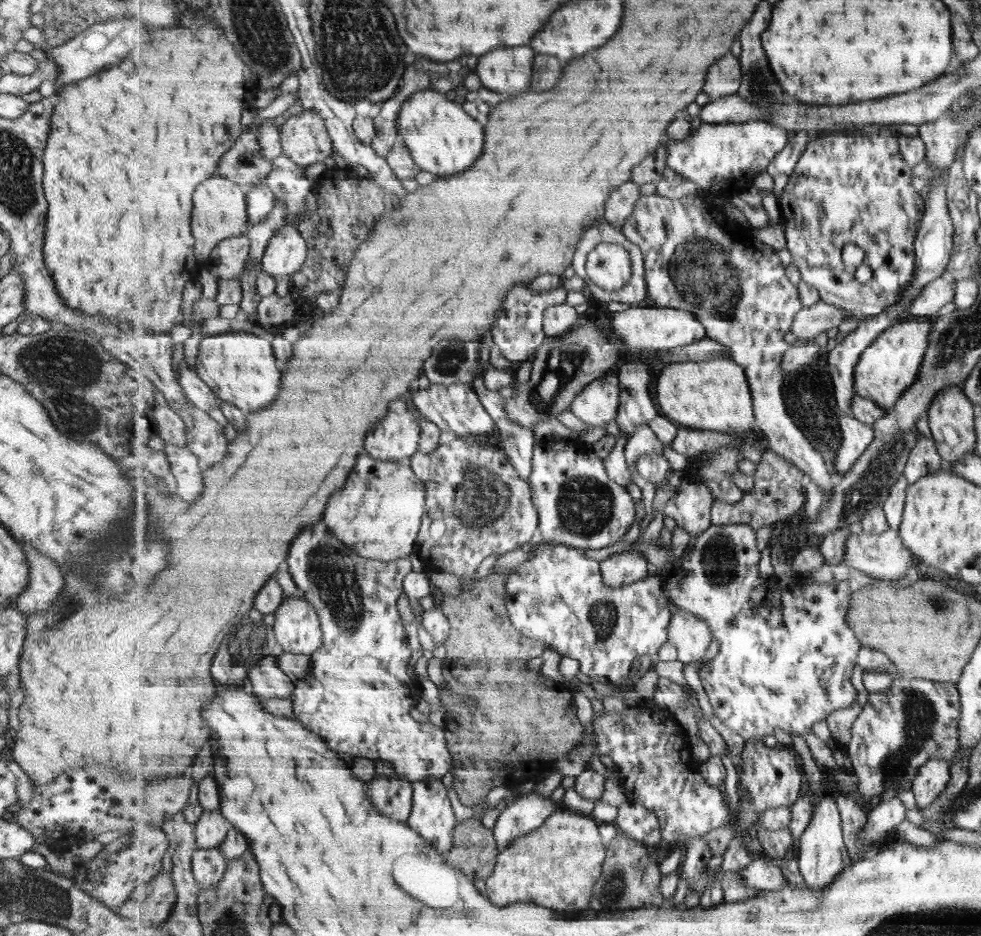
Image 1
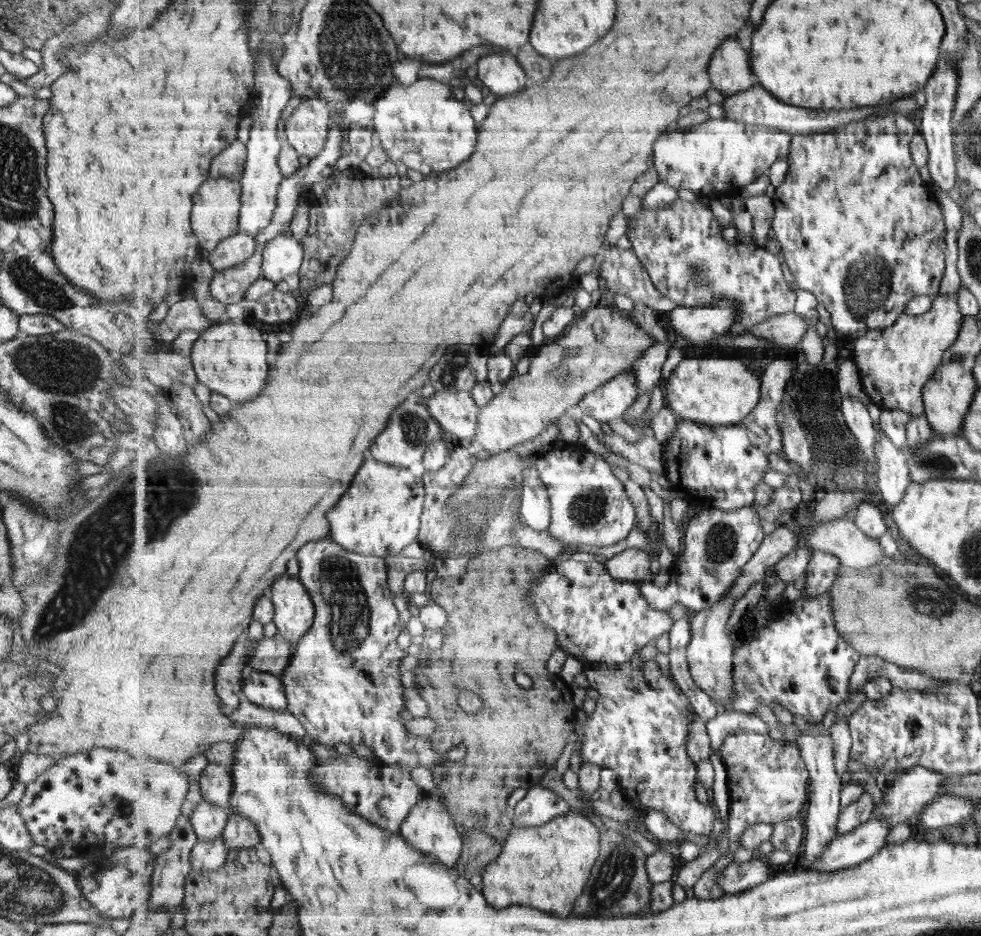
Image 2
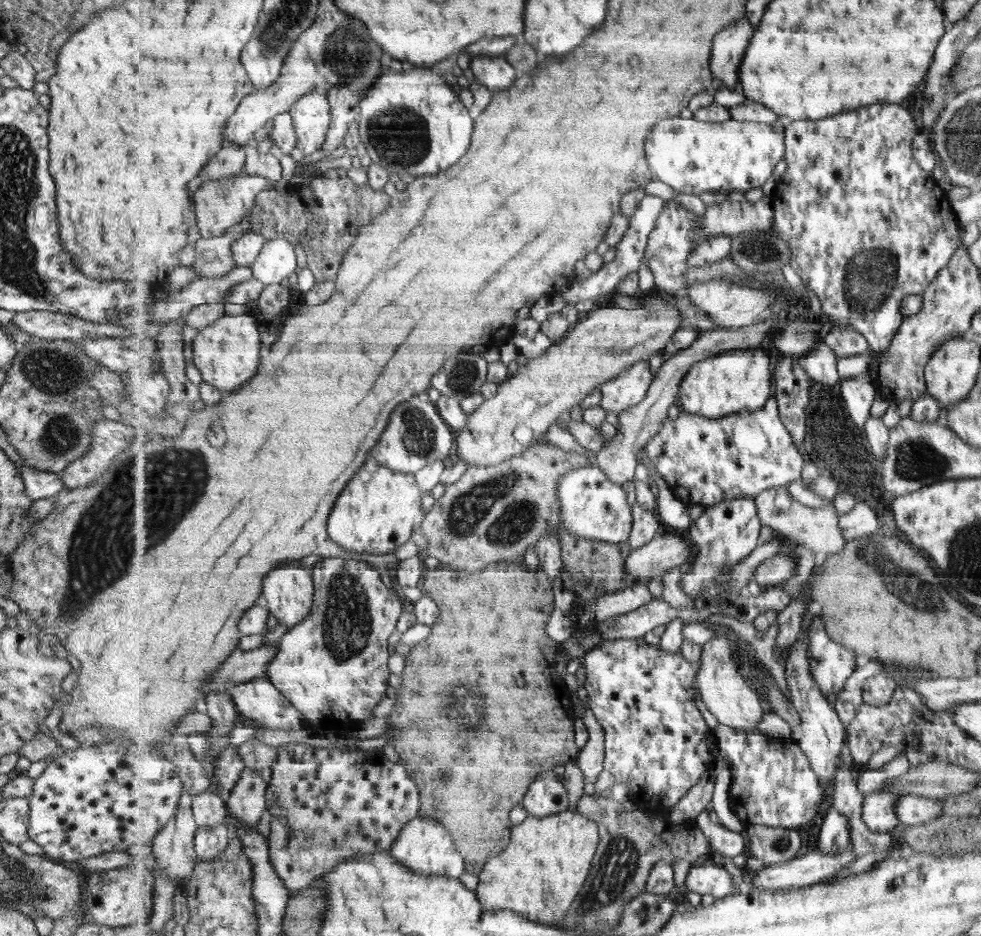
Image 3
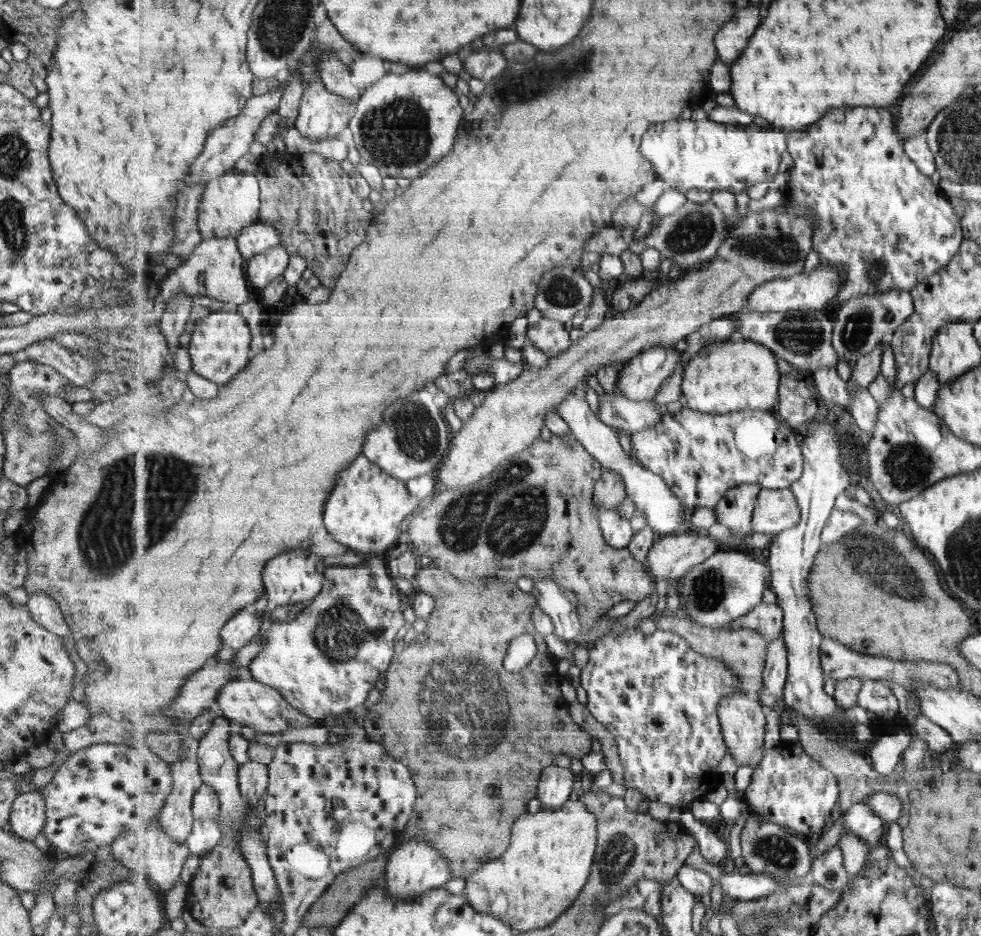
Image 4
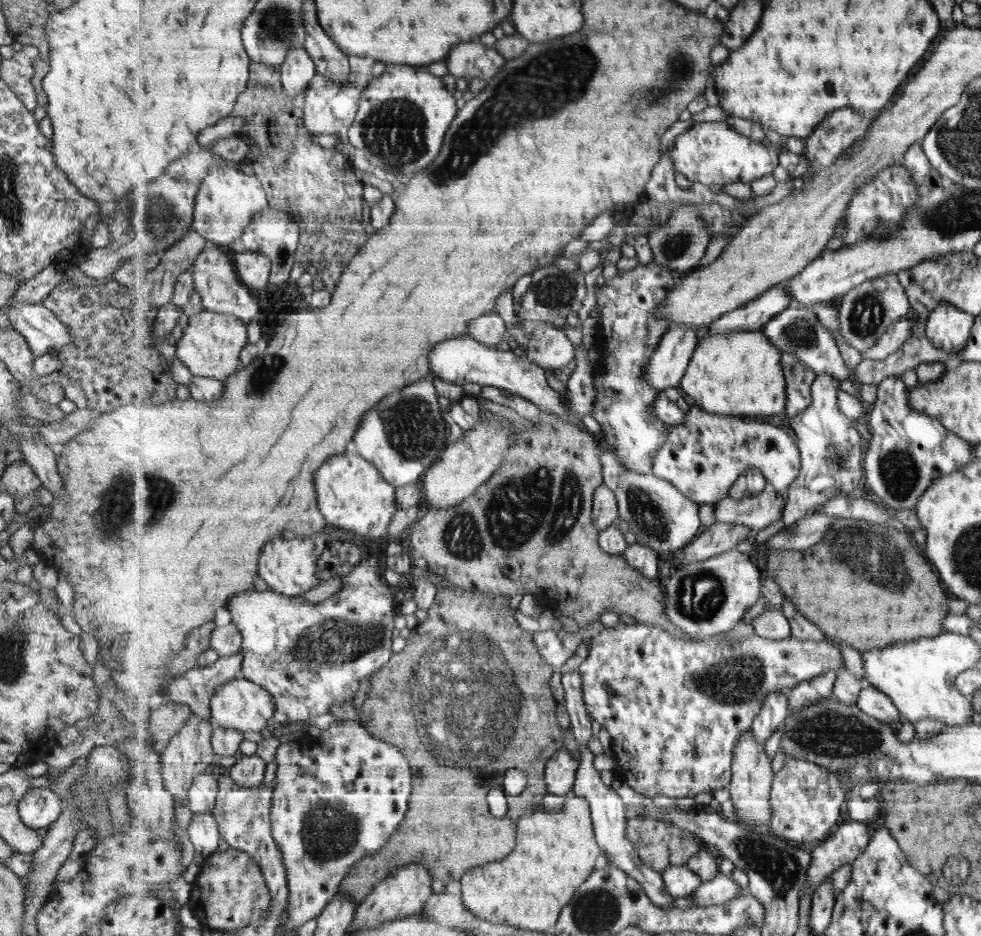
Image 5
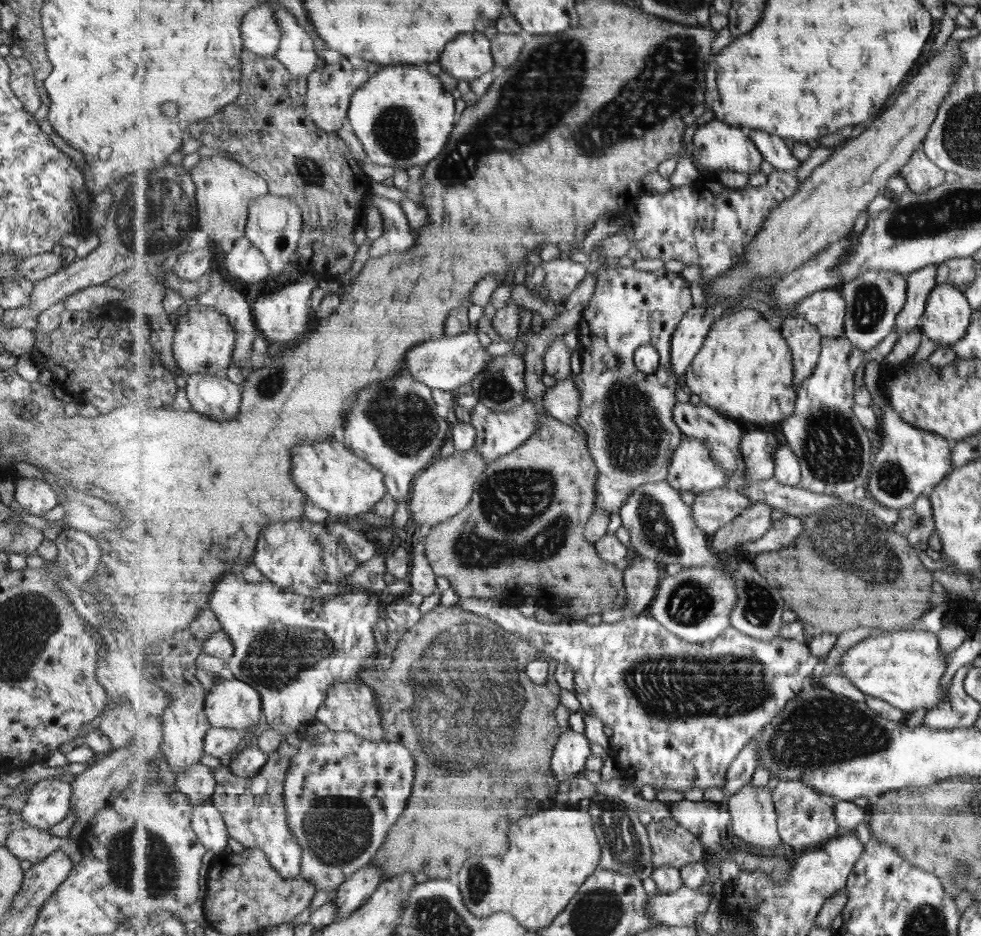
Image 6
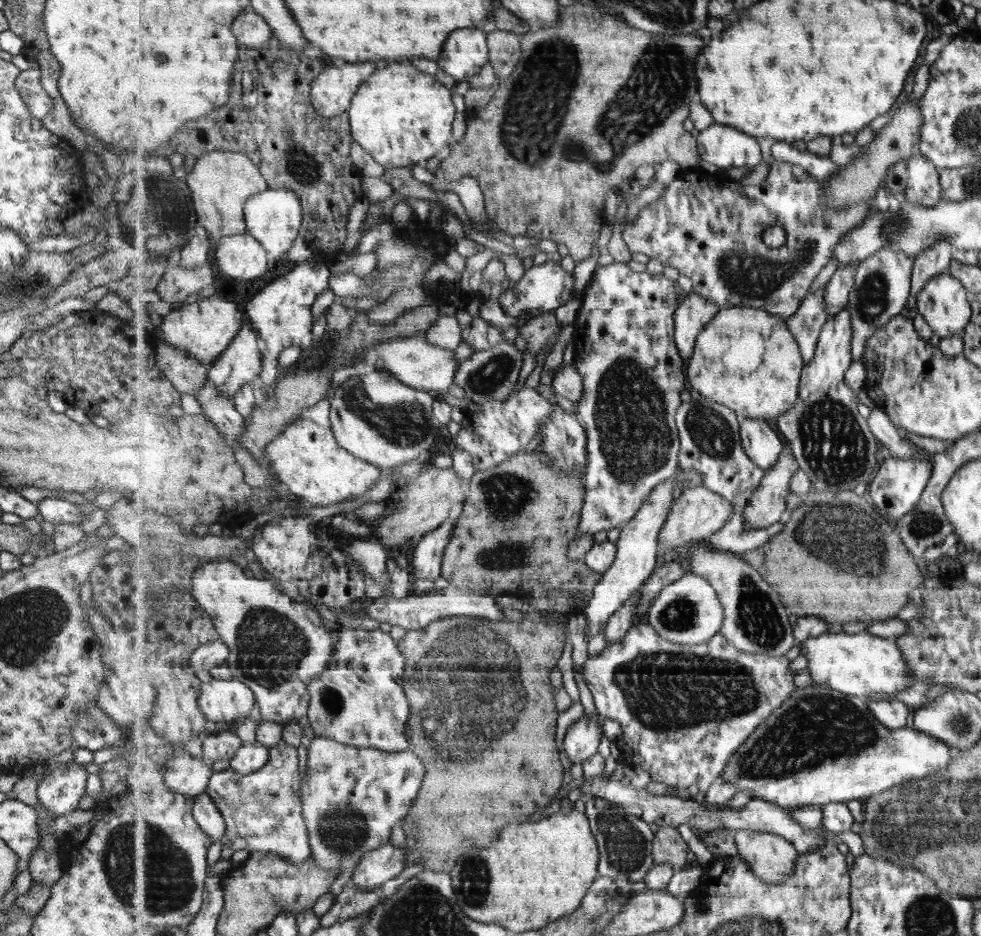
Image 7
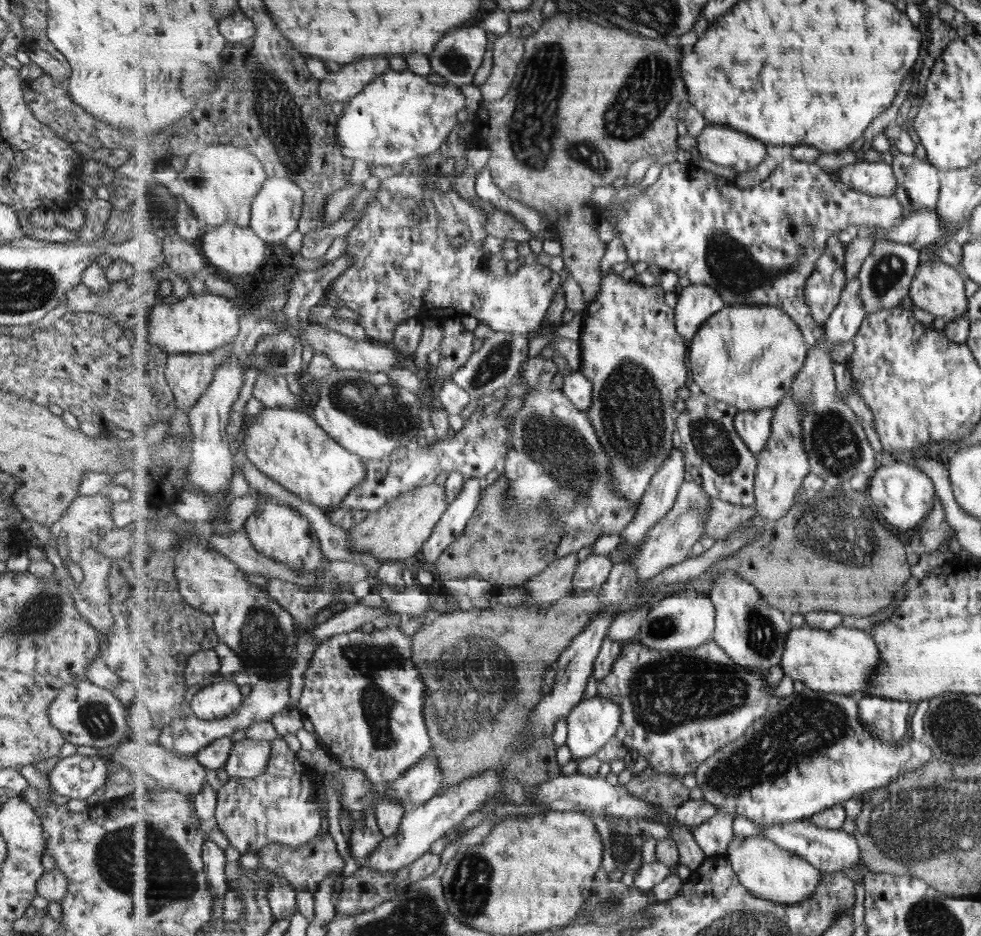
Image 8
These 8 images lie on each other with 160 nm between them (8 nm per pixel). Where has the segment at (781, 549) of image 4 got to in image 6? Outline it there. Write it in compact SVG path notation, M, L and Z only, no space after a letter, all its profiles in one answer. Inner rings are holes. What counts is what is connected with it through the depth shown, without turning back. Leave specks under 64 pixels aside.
M845 335L837 339L835 339L835 337L832 337L831 339L822 339L821 359L819 359L819 363L817 363L817 369L815 369L813 376L807 378L807 381L799 387L799 391L797 391L798 399L796 400L796 409L794 410L794 414L791 415L789 419L782 421L780 425L782 434L785 436L787 444L794 449L795 455L799 458L800 464L802 465L802 479L799 485L807 490L810 490L811 492L817 493L818 495L830 494L846 497L851 496L852 492L855 492L859 486L865 486L873 469L874 462L871 462L871 457L873 457L873 444L871 444L871 438L867 436L867 428L859 422L859 419L855 416L855 411L853 409L855 404L856 387L855 378L853 377L855 376L855 372L853 372L853 366L851 366L850 345L851 342Z

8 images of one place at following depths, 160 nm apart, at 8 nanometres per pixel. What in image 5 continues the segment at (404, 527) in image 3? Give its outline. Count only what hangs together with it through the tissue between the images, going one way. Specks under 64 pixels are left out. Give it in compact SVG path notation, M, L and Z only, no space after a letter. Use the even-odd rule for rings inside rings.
M351 449L327 460L317 472L315 482L319 490L319 506L328 524L352 532L361 543L390 540L387 530L398 509L396 486L387 482L370 461Z

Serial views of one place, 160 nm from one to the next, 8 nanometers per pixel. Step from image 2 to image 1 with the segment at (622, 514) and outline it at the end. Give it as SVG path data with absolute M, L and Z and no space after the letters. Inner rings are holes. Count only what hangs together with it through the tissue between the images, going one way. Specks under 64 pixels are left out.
M580 436L536 440L533 472L528 482L538 508L540 543L597 550L622 540L636 520L637 508L629 490L609 478L605 462L581 441Z

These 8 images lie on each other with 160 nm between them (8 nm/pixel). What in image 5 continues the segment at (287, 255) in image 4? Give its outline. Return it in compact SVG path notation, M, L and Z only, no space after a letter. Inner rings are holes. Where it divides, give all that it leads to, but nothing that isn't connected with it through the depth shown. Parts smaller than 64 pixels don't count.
M251 251L235 253L234 264L246 285L265 288L269 284L273 266L270 256Z

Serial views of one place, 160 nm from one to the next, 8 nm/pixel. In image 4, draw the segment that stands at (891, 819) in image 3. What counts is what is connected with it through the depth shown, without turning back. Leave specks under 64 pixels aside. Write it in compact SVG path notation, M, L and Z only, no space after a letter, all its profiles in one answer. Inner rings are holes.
M859 803L855 804L845 816L843 816L842 834L857 834L861 840L865 840L869 846L880 846L881 838L885 834L885 821L875 812L871 806Z

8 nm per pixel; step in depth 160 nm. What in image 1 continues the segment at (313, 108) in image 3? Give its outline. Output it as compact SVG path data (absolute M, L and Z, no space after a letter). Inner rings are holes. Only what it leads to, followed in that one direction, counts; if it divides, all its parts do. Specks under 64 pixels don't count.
M305 110L289 117L280 133L284 154L303 168L323 162L335 151L326 121L315 111Z

